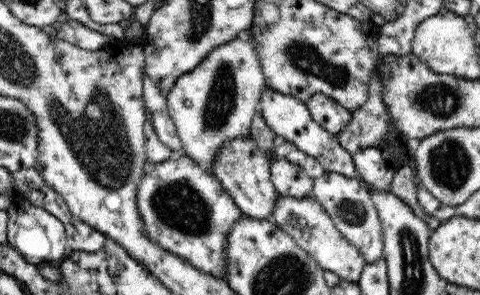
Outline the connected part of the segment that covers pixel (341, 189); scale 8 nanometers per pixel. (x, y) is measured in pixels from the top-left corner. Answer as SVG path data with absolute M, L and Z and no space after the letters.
M326 172L313 180L310 196L318 200L330 215L338 231L342 232L352 246L356 246L366 264L377 262L383 257L383 229L379 214L369 189L361 182L335 172Z

